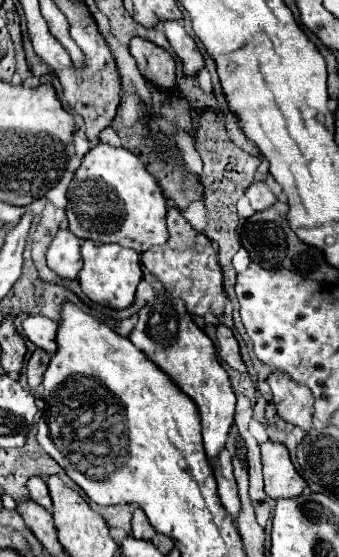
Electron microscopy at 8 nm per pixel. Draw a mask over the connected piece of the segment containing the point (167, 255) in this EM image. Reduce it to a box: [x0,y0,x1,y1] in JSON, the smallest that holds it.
[140,208,226,318]

